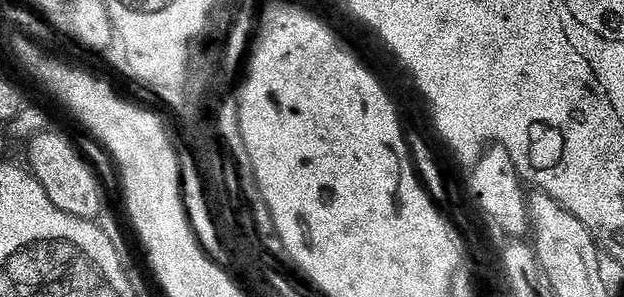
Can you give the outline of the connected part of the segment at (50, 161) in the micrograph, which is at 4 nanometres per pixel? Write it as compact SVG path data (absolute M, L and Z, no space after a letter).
M44 132L31 139L31 163L29 169L37 181L43 185L49 200L61 212L69 212L78 218L88 220L98 219L98 214L103 210L103 190L91 171L91 166L75 151L75 146L63 134Z

